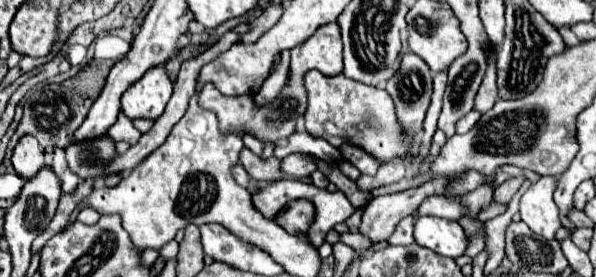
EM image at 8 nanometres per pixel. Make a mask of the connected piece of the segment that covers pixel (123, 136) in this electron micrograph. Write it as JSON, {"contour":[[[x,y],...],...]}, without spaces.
{"contour":[[[120,111],[114,127],[108,129],[108,137],[114,139],[114,141],[128,141],[130,145],[134,145],[134,143],[142,137],[142,133],[132,125],[132,121],[130,121],[128,117]]]}

